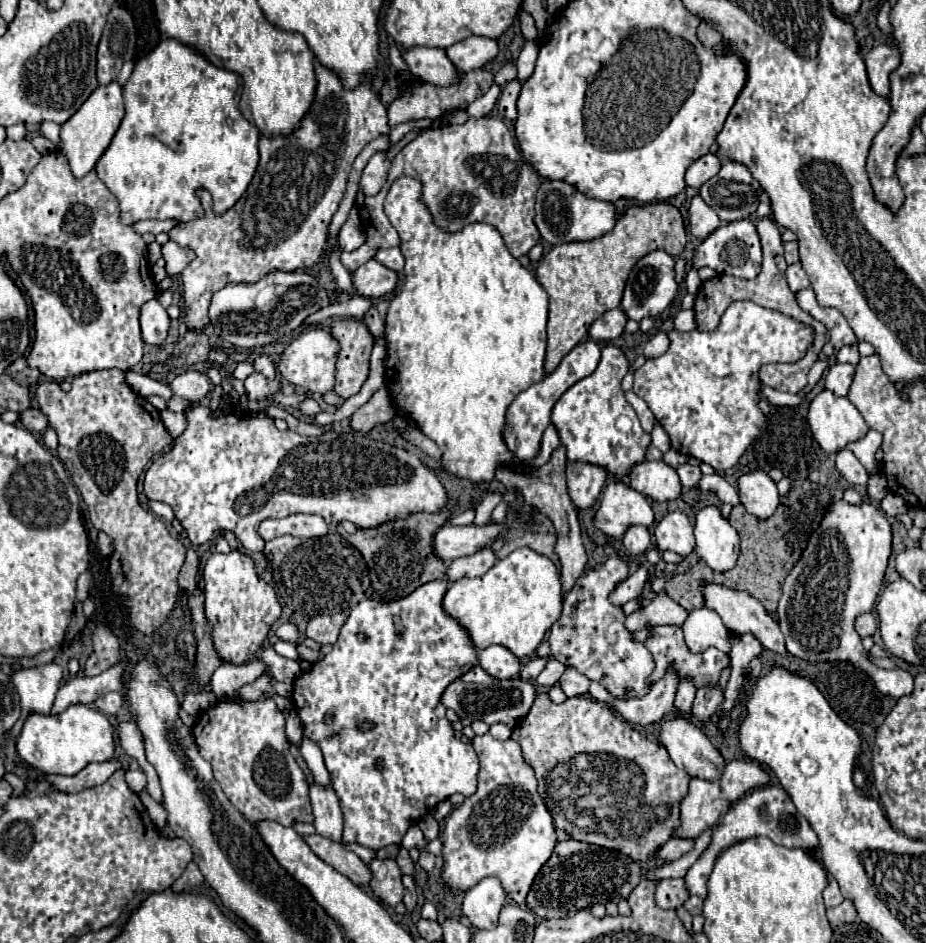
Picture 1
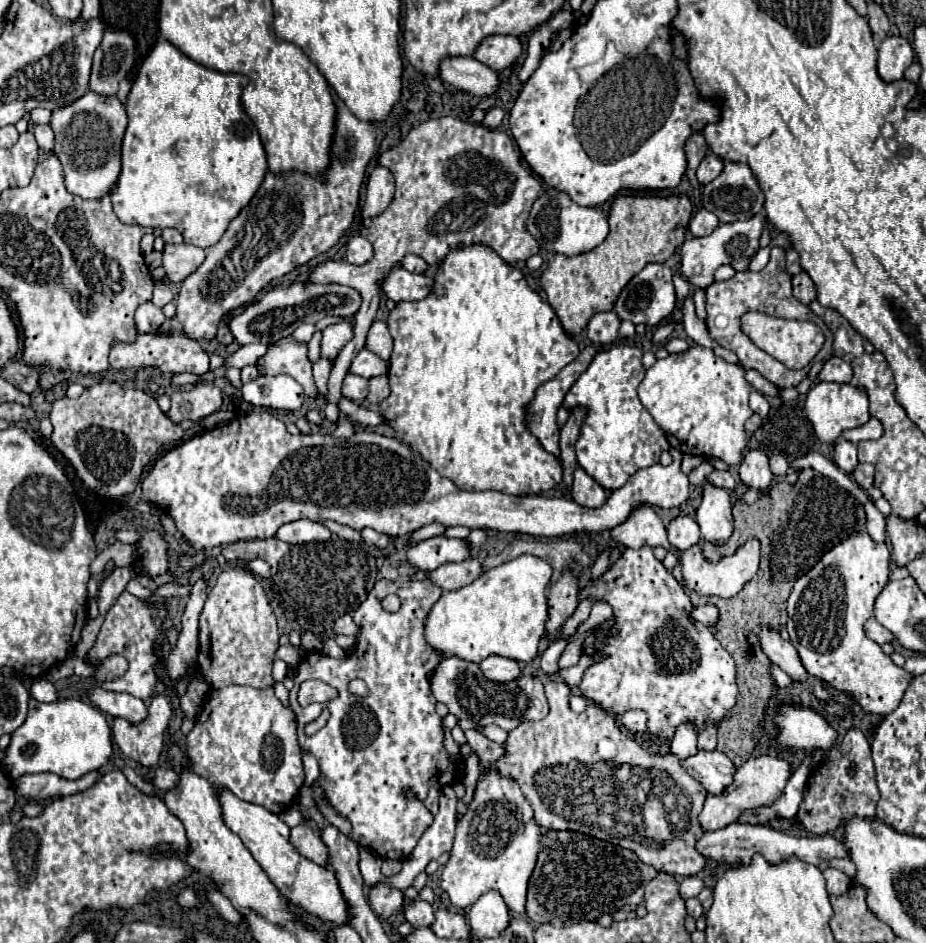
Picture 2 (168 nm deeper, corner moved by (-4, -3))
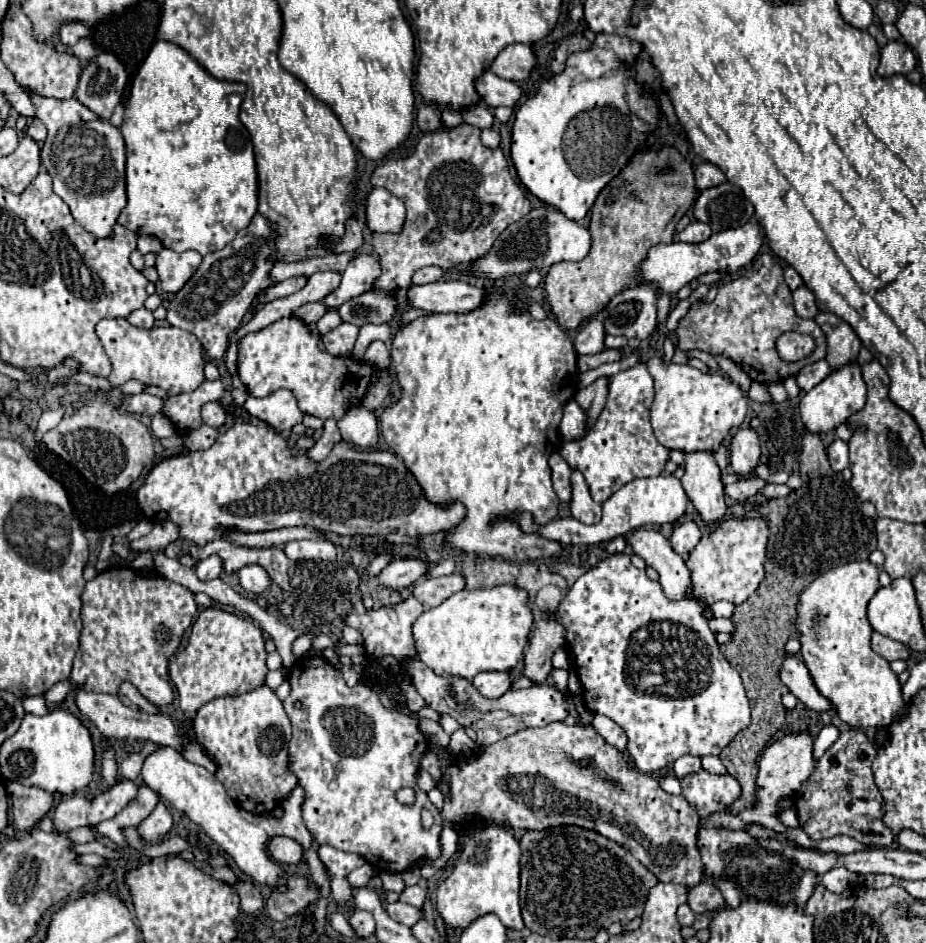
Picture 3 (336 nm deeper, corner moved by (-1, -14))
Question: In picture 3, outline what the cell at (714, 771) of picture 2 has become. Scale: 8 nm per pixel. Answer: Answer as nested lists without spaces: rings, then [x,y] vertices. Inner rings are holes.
[[[707,771],[691,773],[681,779],[683,797],[693,803],[703,817],[727,809],[739,797],[739,783],[731,775],[713,775]]]

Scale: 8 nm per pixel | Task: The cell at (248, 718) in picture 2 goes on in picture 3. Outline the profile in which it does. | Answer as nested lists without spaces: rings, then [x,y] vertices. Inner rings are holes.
[[[257,687],[243,695],[211,699],[193,719],[195,741],[217,765],[215,777],[241,807],[253,805],[253,813],[269,813],[297,787],[297,777],[289,771],[291,723],[277,695],[267,687]]]

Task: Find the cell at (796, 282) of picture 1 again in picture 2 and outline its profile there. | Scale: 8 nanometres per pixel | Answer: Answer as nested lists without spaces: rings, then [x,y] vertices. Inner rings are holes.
[[[800,272],[798,276],[792,278],[792,286],[794,286],[794,296],[802,302],[802,304],[810,304],[816,298],[816,288],[814,282],[810,280],[810,276],[806,272]]]

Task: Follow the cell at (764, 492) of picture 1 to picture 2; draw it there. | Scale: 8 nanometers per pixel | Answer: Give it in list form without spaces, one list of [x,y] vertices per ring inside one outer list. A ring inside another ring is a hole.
[[[748,450],[742,456],[740,462],[740,480],[750,486],[750,488],[758,488],[764,494],[770,490],[772,484],[772,472],[770,472],[770,464],[768,464],[768,456],[762,450]]]

